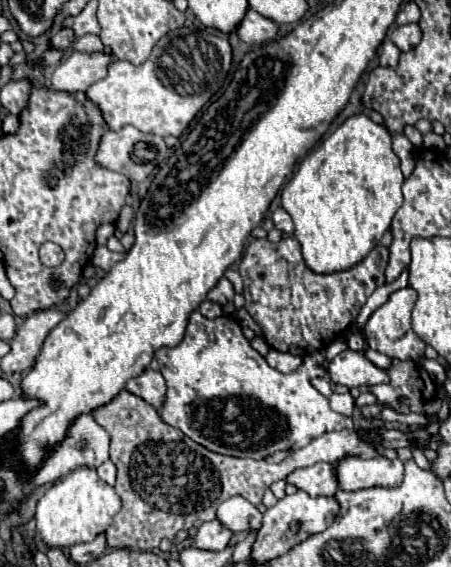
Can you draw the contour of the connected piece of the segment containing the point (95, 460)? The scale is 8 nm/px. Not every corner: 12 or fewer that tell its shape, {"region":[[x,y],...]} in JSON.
{"region":[[78,416],[30,484],[56,482],[108,460],[108,432]]}

